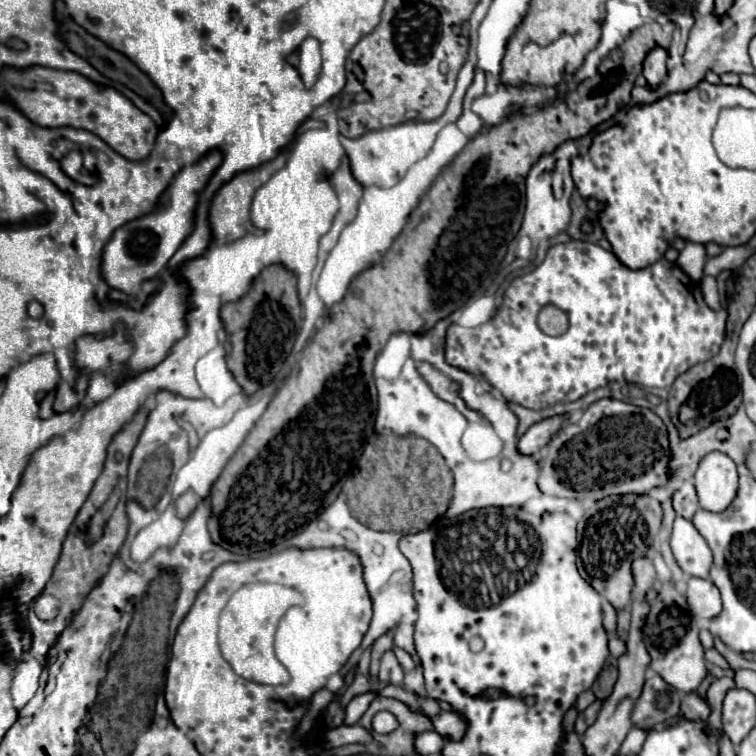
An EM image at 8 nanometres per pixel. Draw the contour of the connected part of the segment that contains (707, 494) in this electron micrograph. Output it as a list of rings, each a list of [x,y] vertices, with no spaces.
[[[708,453],[694,475],[698,503],[710,513],[722,513],[732,505],[738,491],[738,471],[724,453]]]

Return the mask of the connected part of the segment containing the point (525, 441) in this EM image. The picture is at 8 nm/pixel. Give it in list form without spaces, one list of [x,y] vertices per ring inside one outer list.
[[[550,417],[548,421],[540,421],[536,425],[532,425],[516,443],[518,453],[522,455],[534,455],[538,453],[542,447],[548,445],[548,441],[552,439],[552,435],[558,431],[562,417]]]

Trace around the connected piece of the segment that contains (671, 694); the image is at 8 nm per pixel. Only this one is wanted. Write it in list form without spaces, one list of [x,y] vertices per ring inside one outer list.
[[[652,675],[644,683],[644,691],[632,711],[632,723],[640,729],[652,729],[680,715],[680,695],[660,675]]]

